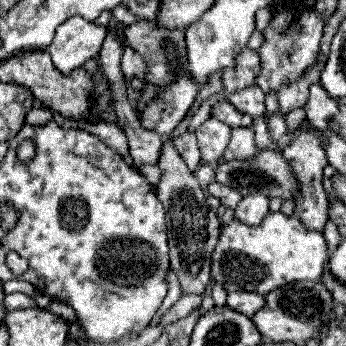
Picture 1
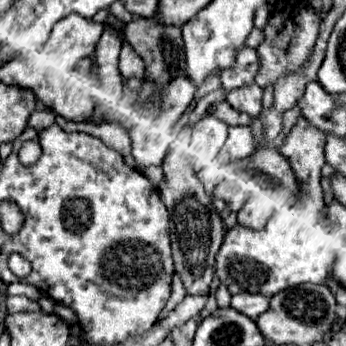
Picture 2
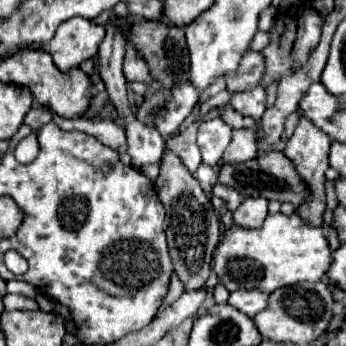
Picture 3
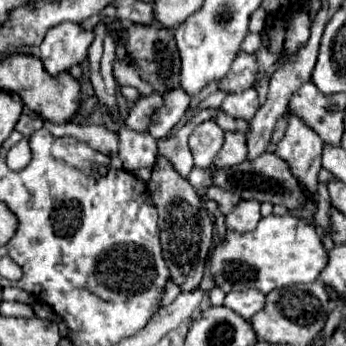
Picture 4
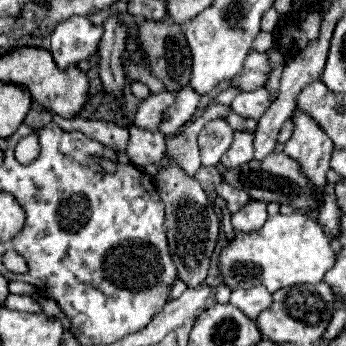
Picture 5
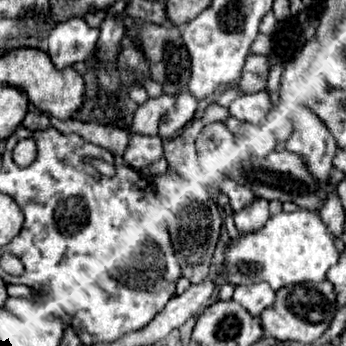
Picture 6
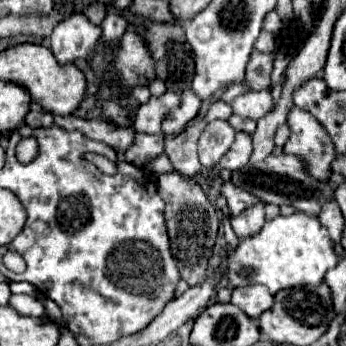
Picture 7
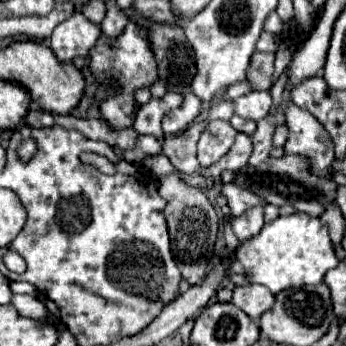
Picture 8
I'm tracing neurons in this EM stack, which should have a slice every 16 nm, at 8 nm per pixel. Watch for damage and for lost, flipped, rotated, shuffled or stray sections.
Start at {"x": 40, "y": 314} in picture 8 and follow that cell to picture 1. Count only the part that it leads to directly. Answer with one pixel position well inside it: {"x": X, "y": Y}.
{"x": 15, "y": 301}

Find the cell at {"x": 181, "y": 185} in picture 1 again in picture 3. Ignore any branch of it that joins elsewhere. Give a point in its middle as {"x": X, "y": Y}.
{"x": 193, "y": 227}

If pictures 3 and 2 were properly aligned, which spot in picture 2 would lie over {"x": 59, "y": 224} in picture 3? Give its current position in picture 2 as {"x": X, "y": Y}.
{"x": 62, "y": 226}

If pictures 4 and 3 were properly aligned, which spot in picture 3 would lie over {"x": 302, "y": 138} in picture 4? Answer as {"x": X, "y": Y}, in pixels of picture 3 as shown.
{"x": 310, "y": 138}

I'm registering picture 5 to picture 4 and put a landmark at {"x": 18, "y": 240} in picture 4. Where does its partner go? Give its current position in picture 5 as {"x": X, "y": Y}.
{"x": 24, "y": 233}

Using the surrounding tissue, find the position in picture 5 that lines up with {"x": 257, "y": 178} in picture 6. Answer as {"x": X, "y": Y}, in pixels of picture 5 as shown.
{"x": 255, "y": 181}

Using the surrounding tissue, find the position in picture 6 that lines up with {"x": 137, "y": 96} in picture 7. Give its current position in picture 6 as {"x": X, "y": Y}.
{"x": 134, "y": 99}

